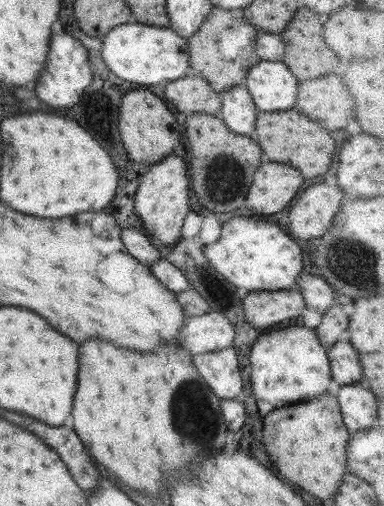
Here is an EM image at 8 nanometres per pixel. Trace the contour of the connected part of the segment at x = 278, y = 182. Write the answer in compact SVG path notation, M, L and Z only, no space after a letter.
M261 165L253 175L253 185L245 197L247 209L261 215L277 213L295 197L301 183L301 173L289 165Z

